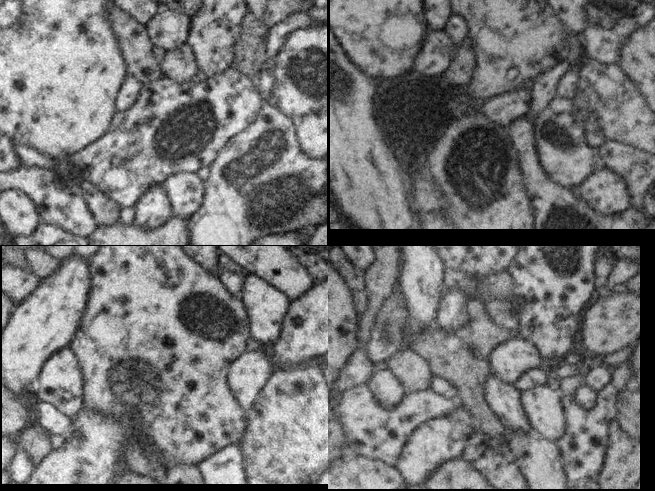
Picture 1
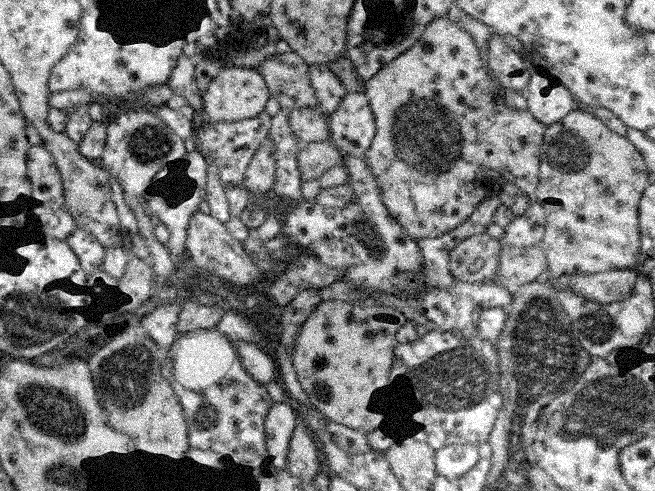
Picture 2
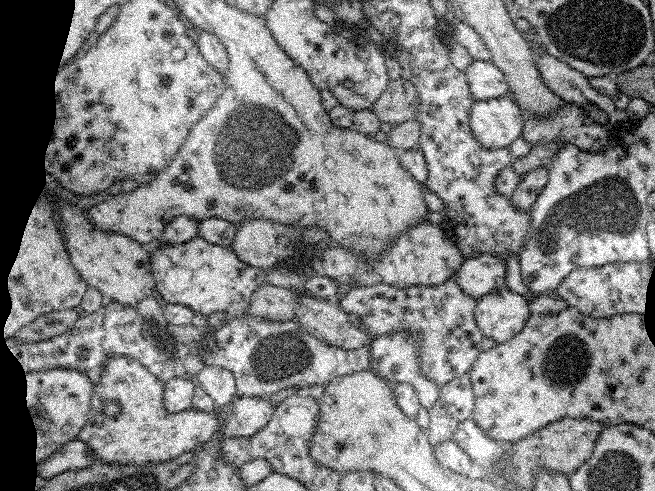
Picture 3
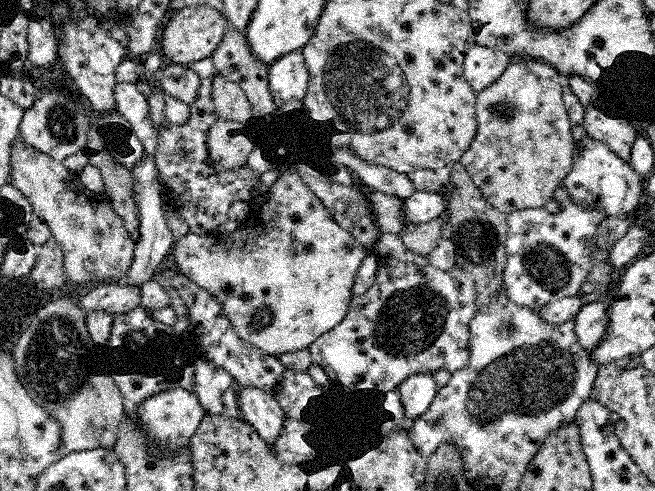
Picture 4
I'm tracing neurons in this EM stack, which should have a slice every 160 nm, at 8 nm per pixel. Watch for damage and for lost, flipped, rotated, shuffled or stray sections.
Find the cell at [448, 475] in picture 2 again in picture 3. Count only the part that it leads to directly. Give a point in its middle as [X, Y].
[487, 79]

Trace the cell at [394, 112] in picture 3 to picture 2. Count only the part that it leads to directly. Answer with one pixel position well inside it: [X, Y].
[518, 266]

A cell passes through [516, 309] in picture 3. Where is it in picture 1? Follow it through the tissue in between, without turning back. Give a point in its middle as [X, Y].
[604, 191]

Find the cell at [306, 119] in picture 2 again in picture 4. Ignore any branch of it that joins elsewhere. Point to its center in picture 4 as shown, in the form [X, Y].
[230, 101]

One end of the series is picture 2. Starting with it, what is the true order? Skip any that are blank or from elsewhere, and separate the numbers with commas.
2, 4, 1, 3

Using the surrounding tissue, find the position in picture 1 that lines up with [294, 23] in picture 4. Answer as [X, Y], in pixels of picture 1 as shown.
[65, 319]

